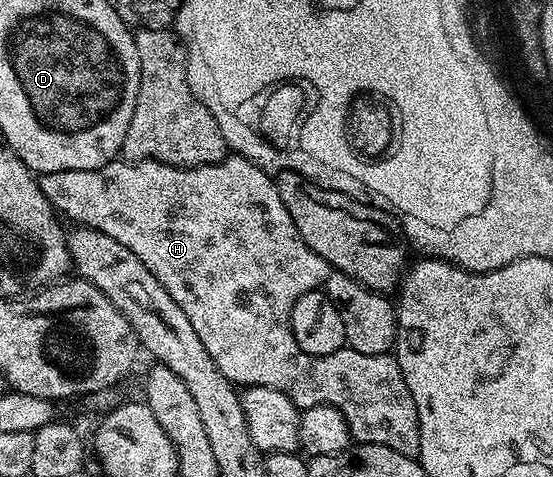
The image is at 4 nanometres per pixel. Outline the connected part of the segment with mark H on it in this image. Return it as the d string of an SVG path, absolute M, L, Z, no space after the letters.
M227 155L214 165L186 167L168 165L162 161L128 162L124 159L114 159L98 169L43 173L40 174L39 180L43 195L52 203L54 210L62 218L70 217L73 223L78 226L103 231L103 235L111 235L111 239L123 243L123 247L135 251L135 255L139 255L139 259L143 259L147 271L151 271L151 275L155 275L155 279L159 279L159 283L163 283L167 295L171 295L171 299L175 299L175 303L179 303L179 307L183 307L183 315L187 315L187 319L191 319L191 327L195 327L195 335L199 335L203 347L207 347L207 355L211 355L211 359L215 359L215 367L219 367L219 371L223 371L223 375L227 375L227 379L234 385L238 387L258 385L259 387L278 389L286 393L300 410L310 409L316 405L330 405L345 416L350 438L356 444L391 447L408 457L417 457L420 454L421 424L419 423L419 415L415 407L415 399L411 399L411 391L403 379L403 371L399 367L396 356L389 353L363 355L359 351L346 347L326 357L313 357L299 347L291 327L291 315L295 303L312 289L321 289L331 270L328 263L319 255L315 255L315 251L311 251L311 247L307 247L307 243L303 241L303 236L299 235L295 220L291 219L291 212L280 199L276 180L264 169L259 168L254 161L249 161L240 155Z

